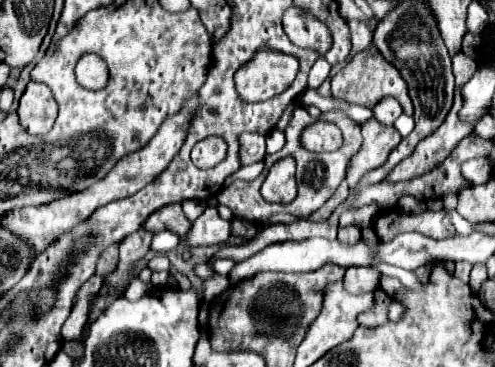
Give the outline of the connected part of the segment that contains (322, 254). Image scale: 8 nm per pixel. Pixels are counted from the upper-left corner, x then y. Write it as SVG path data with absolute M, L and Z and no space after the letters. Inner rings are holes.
M308 239L308 241L286 241L286 243L278 243L278 245L270 245L264 251L252 255L246 261L240 261L232 273L228 275L232 283L238 283L258 271L288 271L288 273L308 273L308 271L316 271L318 267L326 265L326 263L338 263L342 267L350 267L350 265L370 265L372 263L372 255L370 249L358 241L354 245L344 245L338 239Z

